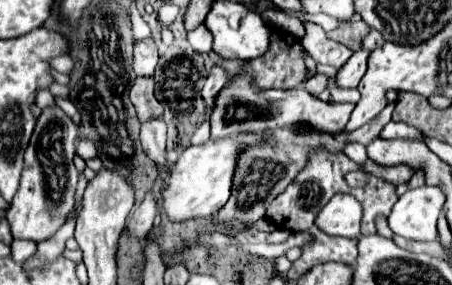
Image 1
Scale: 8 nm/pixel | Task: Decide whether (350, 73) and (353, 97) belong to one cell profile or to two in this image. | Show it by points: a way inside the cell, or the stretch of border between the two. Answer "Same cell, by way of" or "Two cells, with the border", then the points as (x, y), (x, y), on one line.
Two cells, with the border (335, 77), (337, 79), (335, 84), (338, 84), (340, 87), (358, 88)

